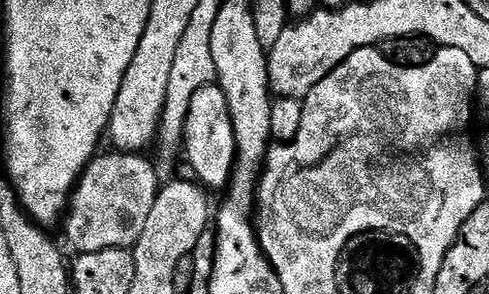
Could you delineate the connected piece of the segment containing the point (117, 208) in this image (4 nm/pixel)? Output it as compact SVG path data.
M140 153L97 154L88 168L80 174L68 210L62 219L64 235L76 255L102 253L102 249L135 248L142 229L146 229L146 217L154 209L156 194L162 179Z

